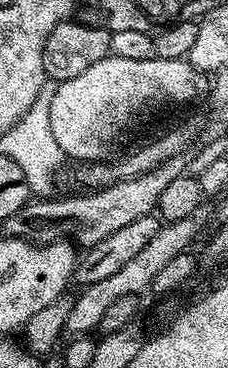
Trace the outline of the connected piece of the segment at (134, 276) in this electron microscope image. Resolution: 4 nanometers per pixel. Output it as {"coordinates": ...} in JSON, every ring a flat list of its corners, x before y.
{"coordinates":[[201,205,194,210,192,215,184,217,180,221,163,222,159,226,156,237,152,237,152,241,148,241,148,245,144,245,143,251,136,253,136,257,130,258,114,276,82,287,79,295,76,295,74,299,72,313,68,313,66,331,70,333,93,332,100,325,100,317,104,317,104,309,111,307,118,298,149,292,153,279,160,273,160,268,168,261,173,261,178,254,191,250,194,238,206,223,205,209,206,207]]}

